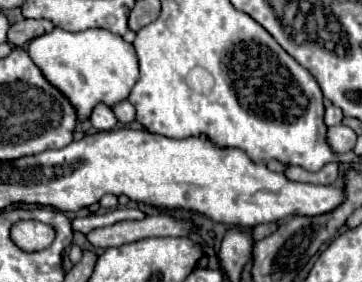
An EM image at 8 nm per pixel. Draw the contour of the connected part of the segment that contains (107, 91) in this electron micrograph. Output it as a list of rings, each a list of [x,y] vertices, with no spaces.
[[[54,27],[50,33],[32,39],[28,53],[40,67],[42,75],[72,103],[72,107],[76,107],[78,121],[86,121],[92,107],[98,103],[114,107],[116,103],[128,99],[138,79],[138,59],[132,43],[104,29],[70,33]]]

